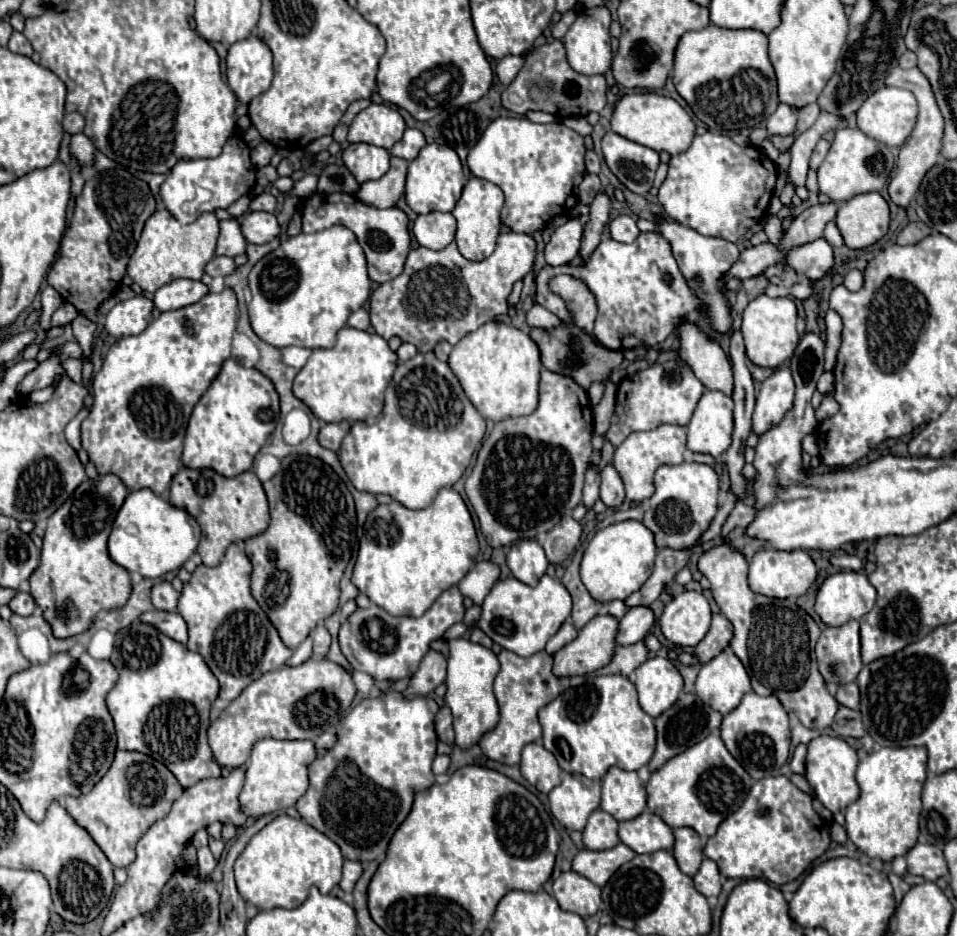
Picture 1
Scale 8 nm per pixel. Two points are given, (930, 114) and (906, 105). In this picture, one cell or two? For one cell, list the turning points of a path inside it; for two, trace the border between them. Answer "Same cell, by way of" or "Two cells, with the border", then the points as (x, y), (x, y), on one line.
Two cells, with the border (886, 85), (910, 90), (918, 102), (918, 116), (915, 127), (909, 139), (898, 149)

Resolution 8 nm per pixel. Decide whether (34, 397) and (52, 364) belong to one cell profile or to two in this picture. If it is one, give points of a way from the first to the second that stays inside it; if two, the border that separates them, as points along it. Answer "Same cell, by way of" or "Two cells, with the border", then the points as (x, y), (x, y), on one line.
Two cells, with the border (27, 398), (29, 394), (31, 394), (31, 392), (35, 390), (42, 390), (44, 388), (49, 387), (55, 381), (58, 375), (62, 375)

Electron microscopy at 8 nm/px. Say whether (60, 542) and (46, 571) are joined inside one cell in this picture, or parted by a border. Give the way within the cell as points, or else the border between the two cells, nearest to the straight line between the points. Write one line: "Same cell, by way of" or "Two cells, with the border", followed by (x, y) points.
Same cell, by way of (53, 557), (46, 569)

